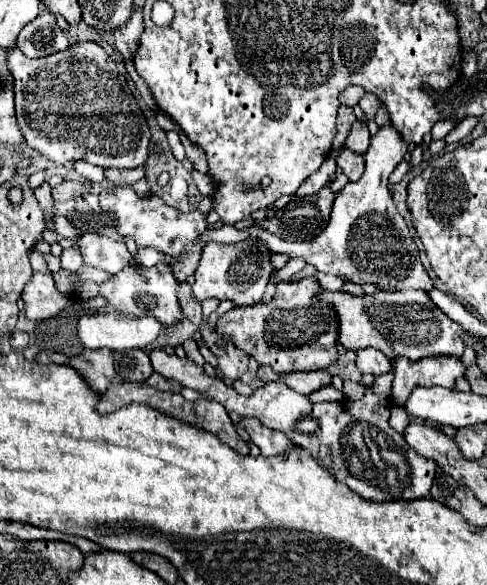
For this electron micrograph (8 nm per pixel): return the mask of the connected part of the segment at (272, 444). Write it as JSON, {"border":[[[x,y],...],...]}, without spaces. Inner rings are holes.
{"border":[[[243,418],[241,420],[243,428],[247,430],[249,438],[259,446],[263,456],[273,456],[273,454],[281,454],[287,448],[295,448],[295,444],[291,440],[285,438],[283,432],[279,430],[271,430],[267,426],[263,426],[257,418]]]}

